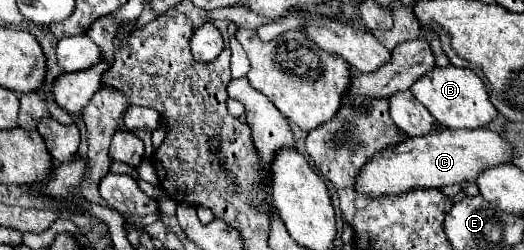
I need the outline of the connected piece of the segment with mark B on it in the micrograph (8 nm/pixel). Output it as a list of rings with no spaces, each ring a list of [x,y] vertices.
[[[453,64],[445,68],[431,68],[425,76],[417,78],[417,82],[411,86],[413,96],[435,116],[439,124],[445,128],[457,130],[457,128],[483,128],[487,122],[491,122],[497,116],[495,106],[487,98],[483,80],[467,68],[457,68]]]

